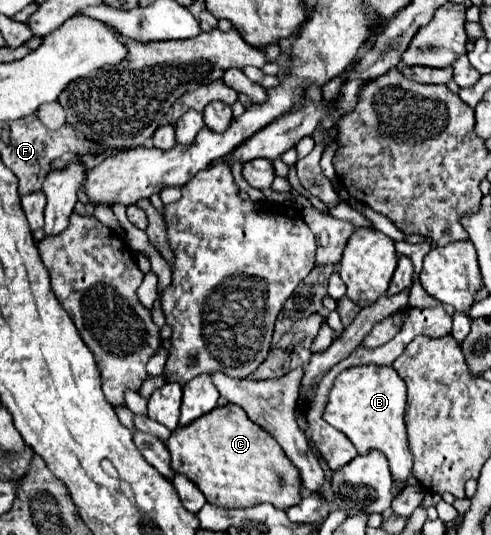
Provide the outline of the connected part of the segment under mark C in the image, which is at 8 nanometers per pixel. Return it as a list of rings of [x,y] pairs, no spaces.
[[[227,404],[223,408],[215,408],[213,412],[197,418],[191,426],[177,428],[171,438],[165,442],[167,450],[171,452],[171,466],[175,472],[189,476],[199,490],[205,494],[209,504],[217,504],[223,508],[249,508],[263,502],[273,504],[275,508],[287,510],[301,502],[301,474],[285,456],[277,440],[253,420],[249,420],[247,412],[237,404]]]

